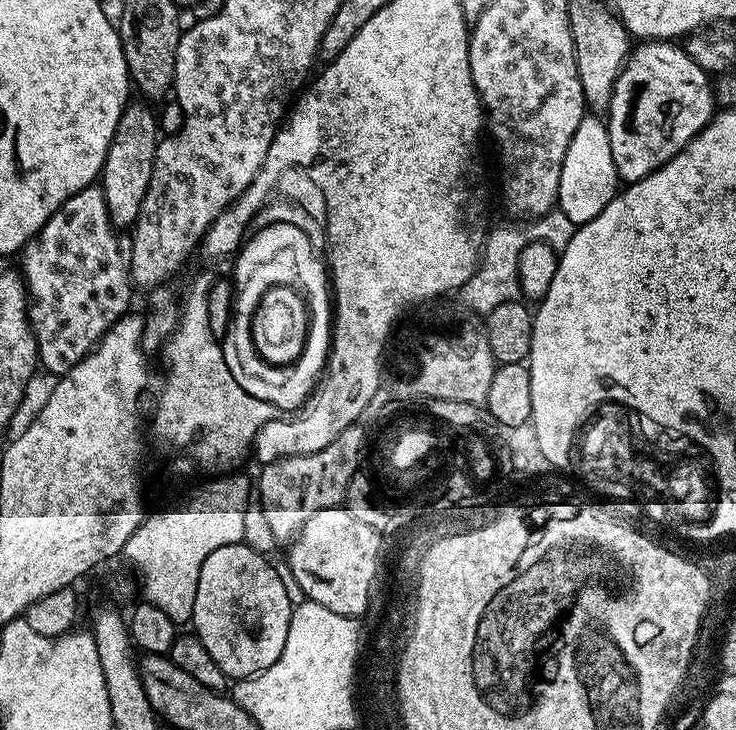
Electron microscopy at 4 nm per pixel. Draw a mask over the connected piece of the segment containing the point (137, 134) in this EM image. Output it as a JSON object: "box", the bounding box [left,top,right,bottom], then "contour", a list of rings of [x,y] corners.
{"box":[98,103,158,230],"contour":[[[129,103],[125,108],[118,122],[118,130],[110,142],[104,170],[98,177],[98,183],[104,189],[106,210],[110,214],[113,225],[120,230],[128,230],[135,225],[142,202],[146,198],[146,190],[150,186],[152,163],[156,157],[158,116],[155,111],[151,112],[148,109],[151,107],[147,103],[139,103]]]}

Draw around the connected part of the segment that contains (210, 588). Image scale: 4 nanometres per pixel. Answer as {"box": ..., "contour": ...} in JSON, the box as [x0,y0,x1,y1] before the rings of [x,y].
{"box":[190,542,294,678],"contour":[[[241,542],[221,546],[202,562],[190,624],[225,676],[247,678],[278,662],[293,607],[294,600],[288,597],[288,588],[275,566],[258,549]]]}

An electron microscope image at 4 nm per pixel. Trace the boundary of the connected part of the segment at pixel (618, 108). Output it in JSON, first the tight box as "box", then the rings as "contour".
{"box":[606,40,717,185],"contour":[[[646,40],[637,43],[632,51],[628,53],[628,60],[624,63],[624,69],[618,74],[618,78],[614,82],[614,86],[612,87],[612,100],[606,109],[606,123],[608,125],[608,133],[610,134],[610,154],[614,154],[614,166],[621,181],[625,185],[636,184],[654,170],[661,168],[666,162],[670,162],[670,158],[674,158],[674,154],[681,152],[711,122],[717,108],[714,84],[710,79],[709,73],[704,72],[702,66],[698,66],[698,62],[694,62],[694,58],[687,56],[679,43],[671,40]]]}

